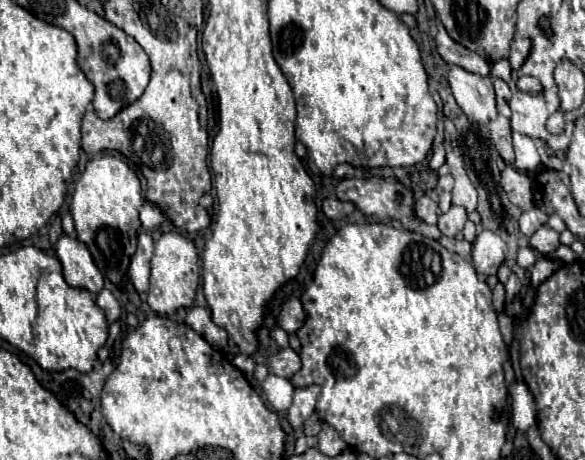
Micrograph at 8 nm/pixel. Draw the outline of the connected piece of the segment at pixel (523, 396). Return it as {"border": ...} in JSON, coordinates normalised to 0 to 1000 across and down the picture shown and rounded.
{"border":[[[875,835],[870,841],[874,874],[875,922],[885,935],[897,939],[903,930],[916,924],[915,870],[899,835]]]}

